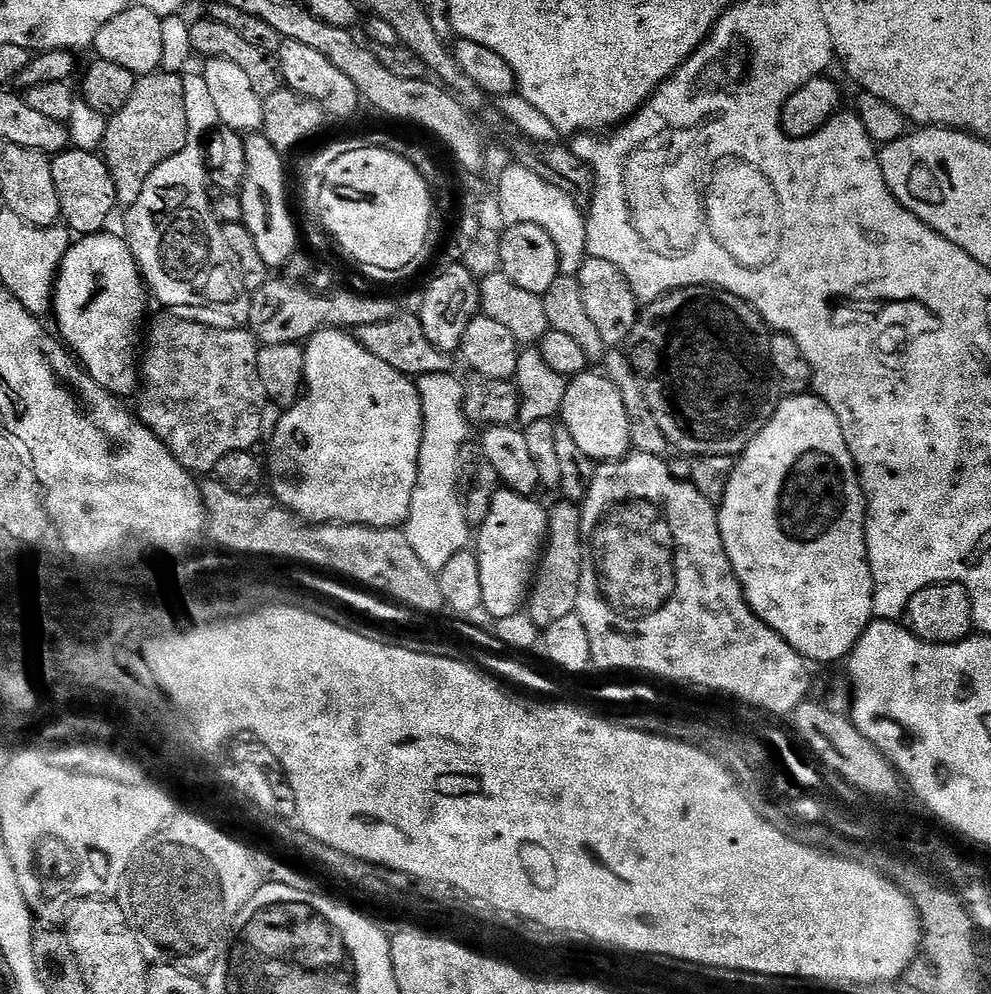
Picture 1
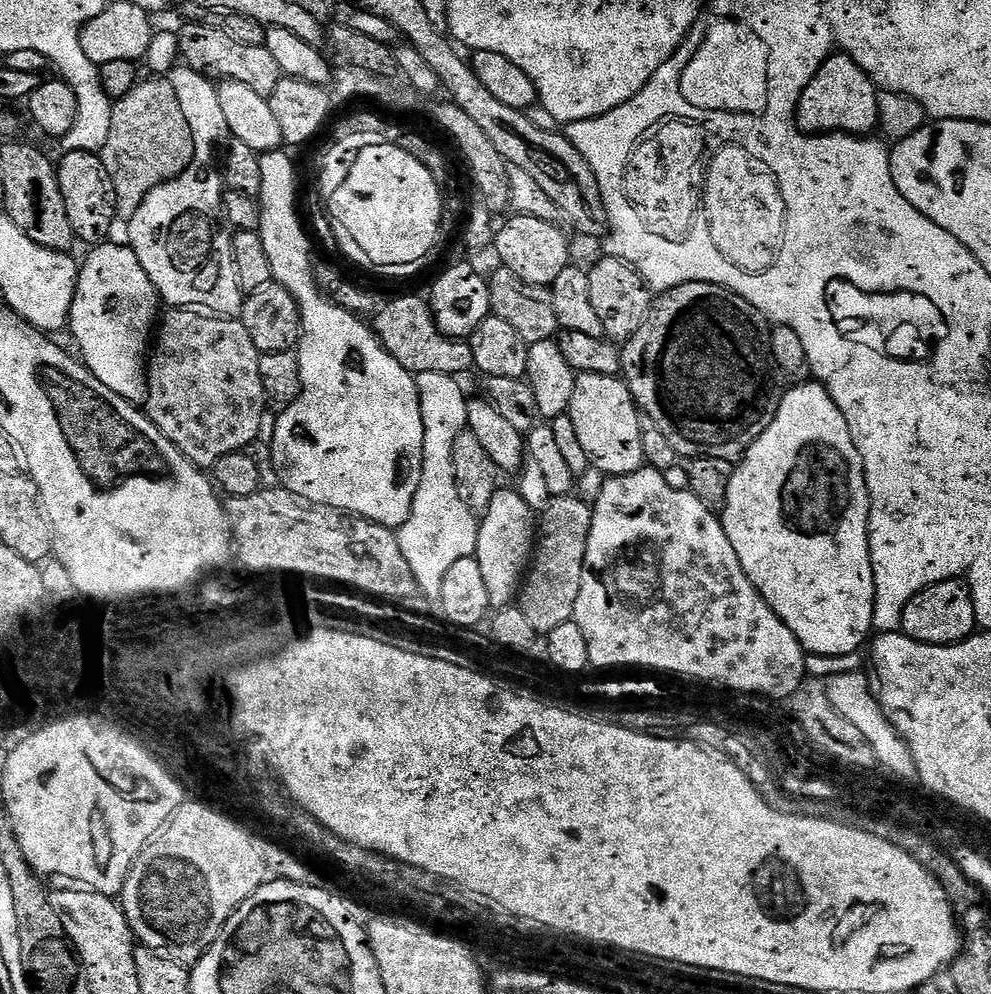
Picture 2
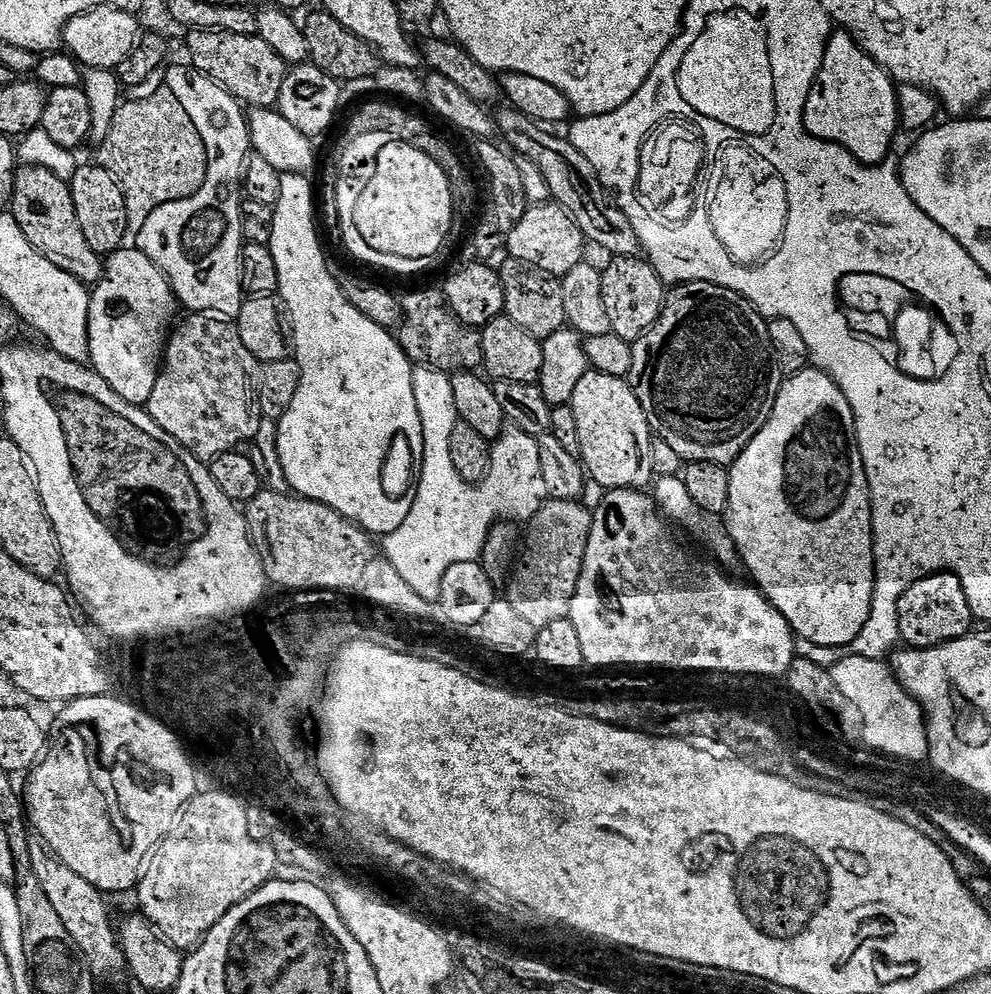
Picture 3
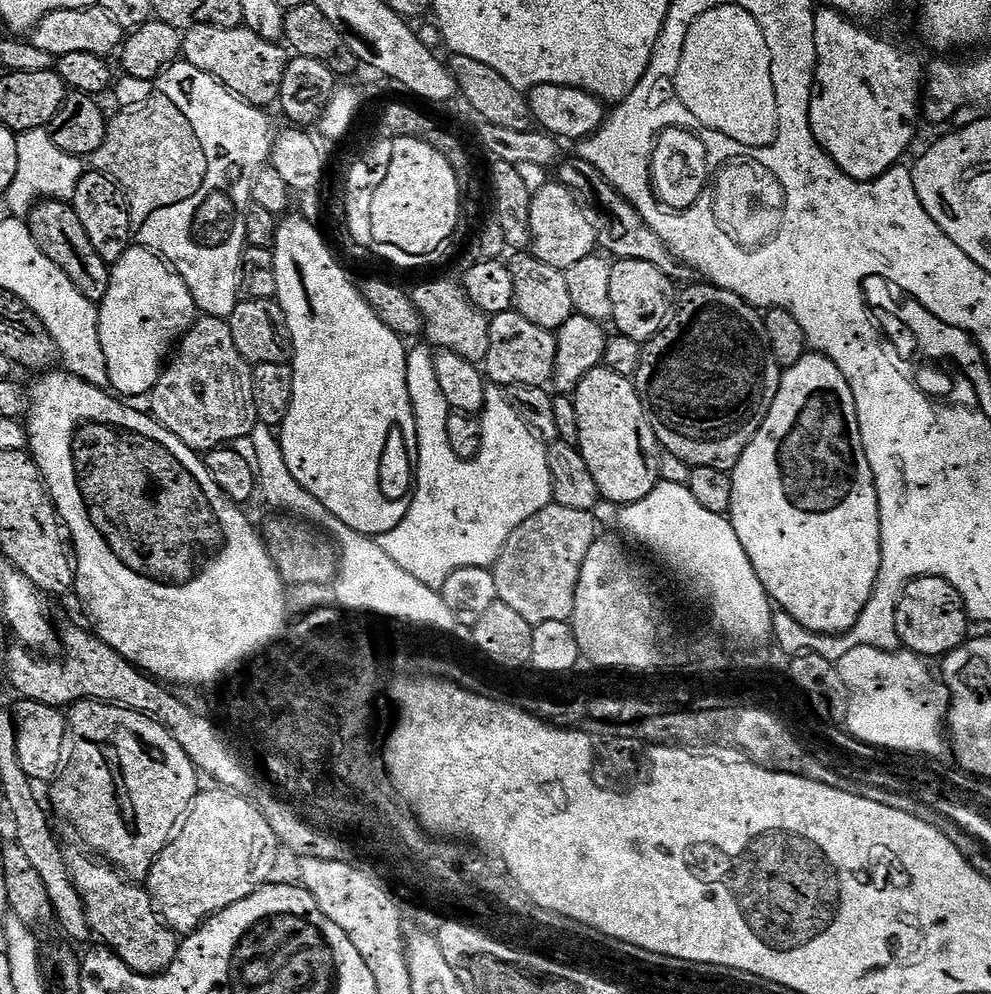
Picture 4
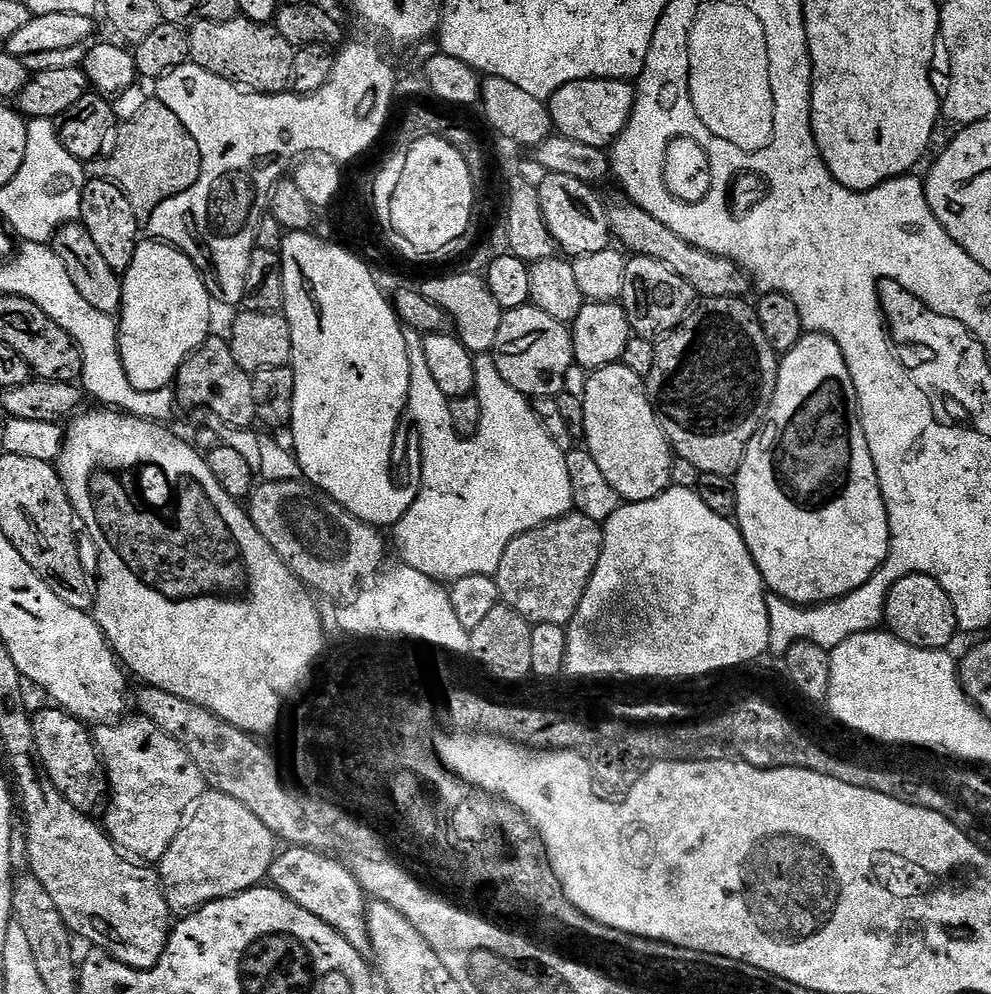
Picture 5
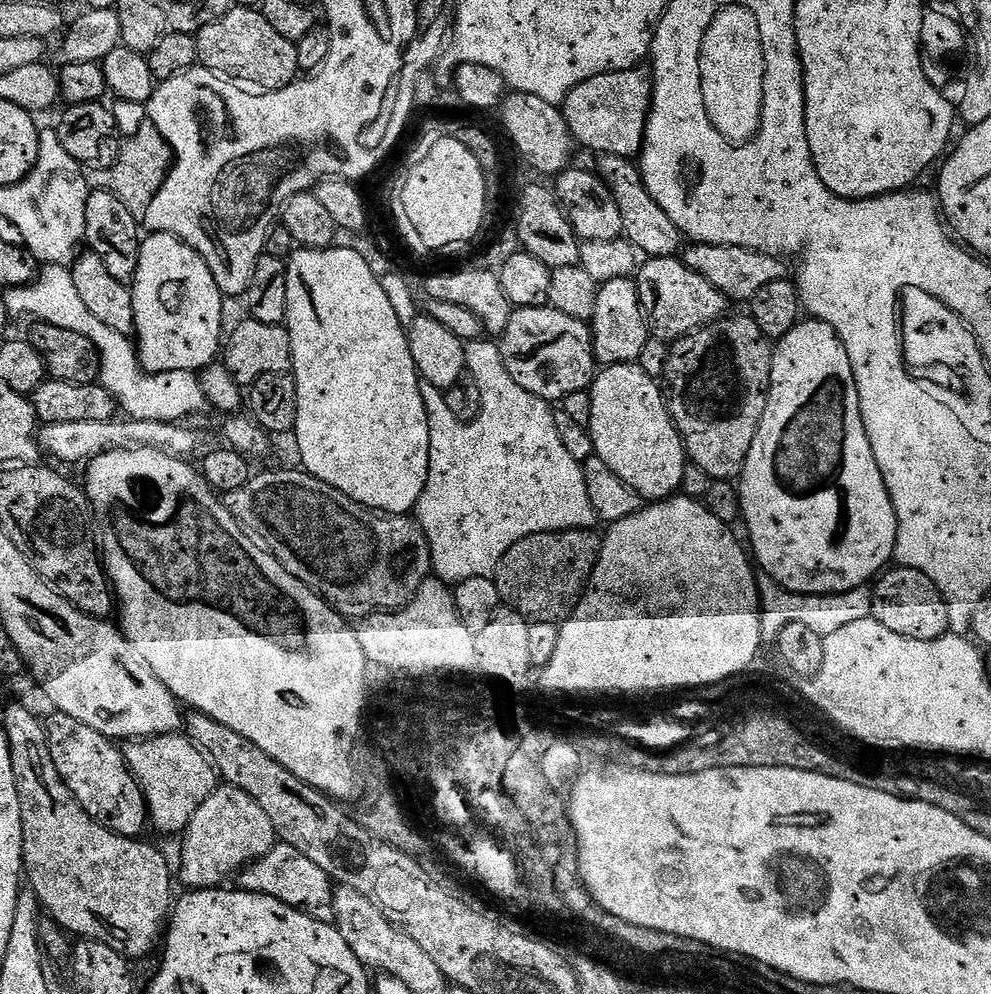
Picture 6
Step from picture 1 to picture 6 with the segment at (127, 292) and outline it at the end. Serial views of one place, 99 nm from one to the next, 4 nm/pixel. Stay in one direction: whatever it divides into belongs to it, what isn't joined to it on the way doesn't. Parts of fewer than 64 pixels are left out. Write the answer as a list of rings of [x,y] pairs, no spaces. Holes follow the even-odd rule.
[[[169,232],[145,235],[140,241],[136,278],[130,287],[136,323],[134,340],[138,345],[140,364],[146,371],[199,373],[209,364],[217,363],[225,335],[226,297],[218,290],[210,266],[206,266],[193,248]]]

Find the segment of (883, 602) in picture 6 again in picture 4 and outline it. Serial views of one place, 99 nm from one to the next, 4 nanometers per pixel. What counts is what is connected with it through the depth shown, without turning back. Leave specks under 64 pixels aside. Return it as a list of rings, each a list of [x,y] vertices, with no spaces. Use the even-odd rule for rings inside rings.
[[[919,576],[911,580],[896,607],[896,638],[907,651],[921,658],[949,656],[969,639],[970,617],[962,594],[948,580],[937,576]]]

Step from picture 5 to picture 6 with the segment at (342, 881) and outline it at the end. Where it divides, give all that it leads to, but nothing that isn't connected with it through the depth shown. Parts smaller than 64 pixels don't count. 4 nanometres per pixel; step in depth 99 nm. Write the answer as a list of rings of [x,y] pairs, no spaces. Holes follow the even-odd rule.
[[[276,843],[262,858],[252,864],[246,864],[238,873],[239,891],[253,892],[259,896],[269,896],[310,918],[320,920],[324,924],[332,924],[336,919],[332,905],[334,881],[315,862],[310,862],[306,854],[294,850],[289,844]]]

